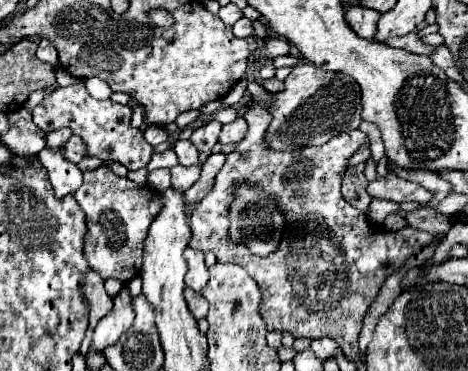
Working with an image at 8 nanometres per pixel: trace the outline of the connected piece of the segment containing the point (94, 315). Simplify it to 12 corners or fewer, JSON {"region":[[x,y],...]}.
{"region":[[84,274],[82,290],[88,302],[89,326],[112,310],[100,274]]}

